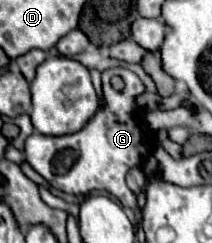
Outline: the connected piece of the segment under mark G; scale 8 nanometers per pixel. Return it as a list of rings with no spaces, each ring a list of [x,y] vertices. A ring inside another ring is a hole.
[[[108,68],[102,72],[102,106],[96,110],[94,118],[88,120],[88,124],[74,132],[64,136],[46,136],[40,132],[34,132],[26,140],[26,160],[28,164],[44,176],[50,186],[64,188],[68,194],[86,194],[90,190],[106,190],[112,196],[116,196],[122,206],[136,208],[136,194],[130,192],[130,188],[124,182],[124,176],[130,168],[138,168],[148,160],[148,156],[154,150],[154,134],[148,130],[146,124],[142,124],[142,114],[136,98],[146,90],[142,80],[126,70],[126,68]],[[112,76],[122,76],[126,80],[126,86],[122,92],[114,90],[110,86]]]

